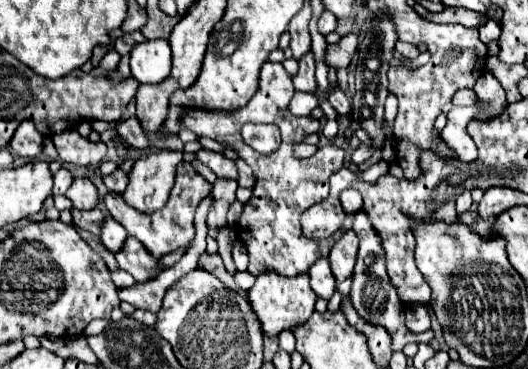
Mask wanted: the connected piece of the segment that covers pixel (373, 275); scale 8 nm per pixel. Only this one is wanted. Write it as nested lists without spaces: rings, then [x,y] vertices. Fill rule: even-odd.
[[[358,211],[356,215],[352,215],[354,219],[354,233],[360,239],[360,251],[358,251],[358,263],[354,269],[354,277],[352,277],[352,307],[356,309],[356,313],[368,321],[370,325],[378,325],[384,327],[390,337],[392,337],[392,349],[402,351],[406,343],[410,341],[420,341],[422,337],[412,335],[404,323],[396,321],[396,303],[398,299],[394,299],[394,291],[392,283],[388,281],[388,273],[384,269],[384,249],[380,245],[380,237],[376,237],[376,233],[372,233],[372,225],[368,225],[368,217],[364,217],[364,211]]]

